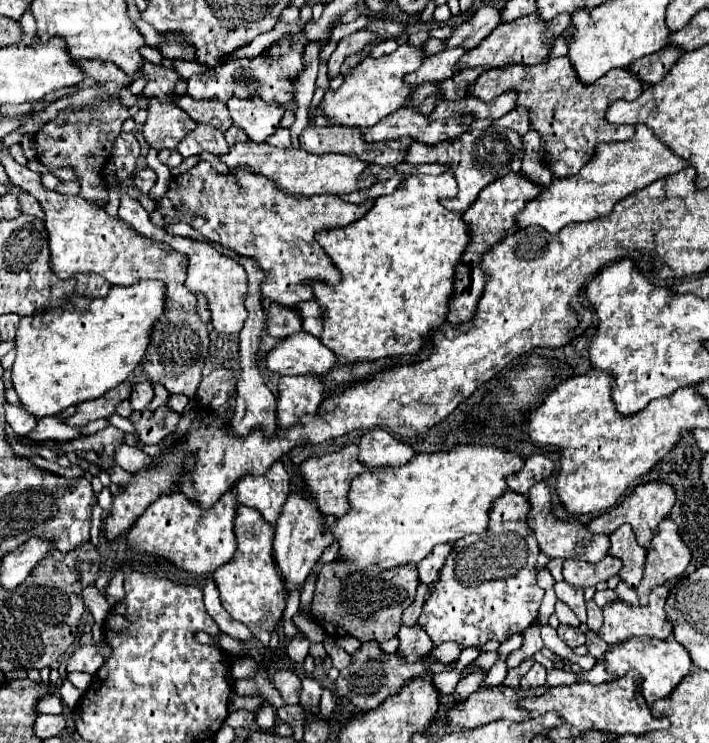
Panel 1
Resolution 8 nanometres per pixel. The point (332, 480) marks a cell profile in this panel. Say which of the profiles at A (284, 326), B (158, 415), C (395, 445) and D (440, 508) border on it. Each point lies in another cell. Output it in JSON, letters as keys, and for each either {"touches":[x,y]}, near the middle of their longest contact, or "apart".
{"A":"apart","B":"apart","C":{"touches":[358,457]},"D":{"touches":[348,493]}}

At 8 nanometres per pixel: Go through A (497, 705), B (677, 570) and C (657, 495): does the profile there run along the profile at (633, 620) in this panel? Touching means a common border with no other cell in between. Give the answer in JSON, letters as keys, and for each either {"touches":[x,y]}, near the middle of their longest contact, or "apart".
{"A":"apart","B":{"touches":[651,592]},"C":"apart"}

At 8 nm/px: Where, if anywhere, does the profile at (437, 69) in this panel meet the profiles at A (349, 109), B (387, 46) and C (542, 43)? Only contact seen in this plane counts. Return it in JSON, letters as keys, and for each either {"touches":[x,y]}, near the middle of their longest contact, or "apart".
{"A":{"touches":[413,71]},"B":"apart","C":{"touches":[460,57]}}

